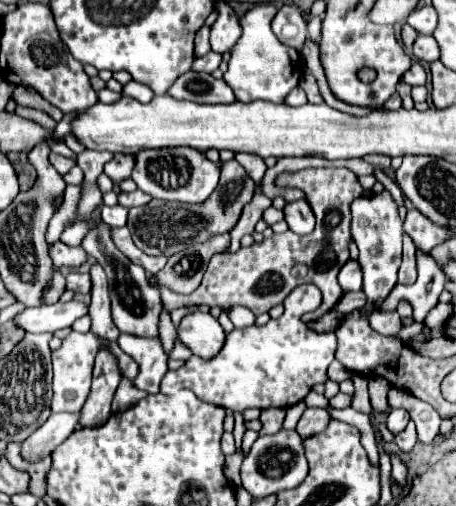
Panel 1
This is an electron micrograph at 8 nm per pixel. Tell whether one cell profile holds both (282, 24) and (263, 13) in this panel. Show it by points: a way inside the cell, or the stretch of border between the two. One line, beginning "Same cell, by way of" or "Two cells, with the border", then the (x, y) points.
Two cells, with the border (277, 9), (271, 23), (276, 38), (282, 44), (295, 48), (301, 53)

